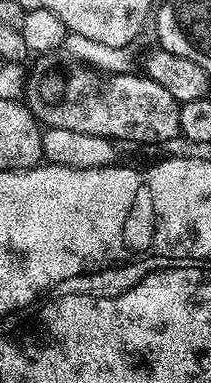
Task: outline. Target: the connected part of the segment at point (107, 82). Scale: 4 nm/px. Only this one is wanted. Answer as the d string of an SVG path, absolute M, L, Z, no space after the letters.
M67 53L37 55L24 76L23 102L45 128L74 129L113 141L168 143L180 134L180 102L143 73L104 73Z

